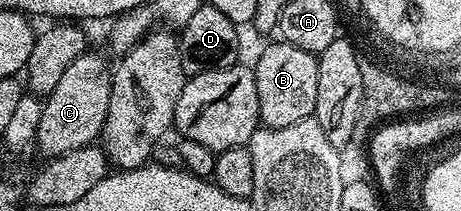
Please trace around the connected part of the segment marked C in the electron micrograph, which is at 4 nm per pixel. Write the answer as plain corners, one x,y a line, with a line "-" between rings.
92,52
78,55
78,59
62,71
62,79
58,79
54,91
43,98
42,120
38,123
34,142
34,149
41,153
41,158
51,159
66,155
66,151
78,151
78,147
93,144
104,129
106,111
110,107
112,75
103,55

